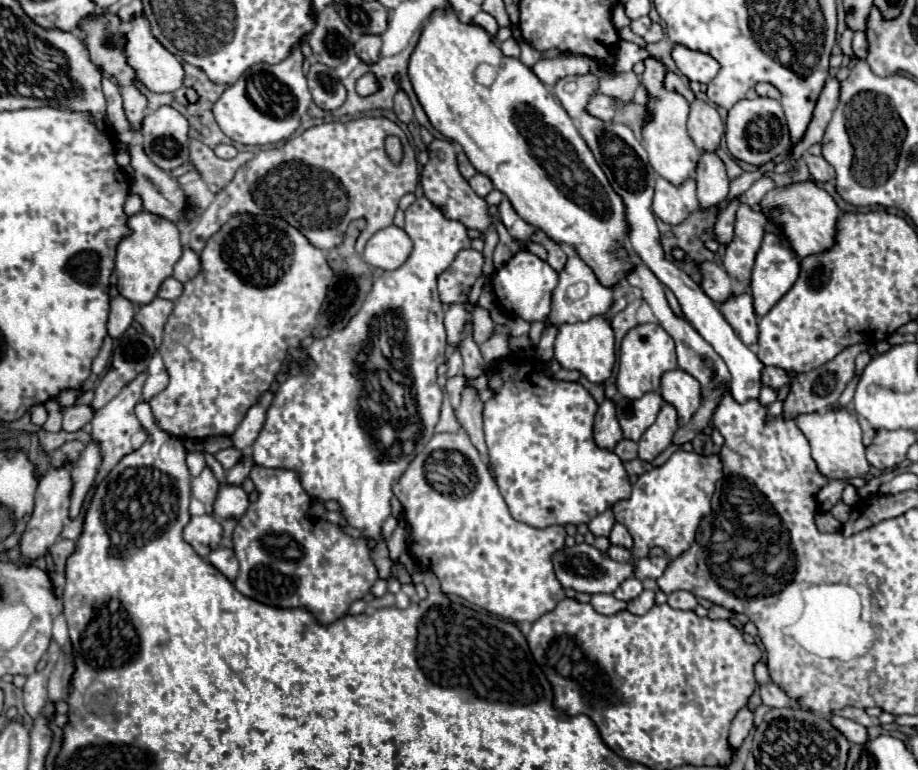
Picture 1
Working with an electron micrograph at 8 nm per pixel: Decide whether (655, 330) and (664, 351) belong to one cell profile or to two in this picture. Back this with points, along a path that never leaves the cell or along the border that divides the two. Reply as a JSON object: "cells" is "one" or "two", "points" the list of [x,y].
{"cells":"one","points":[[658,341]]}

